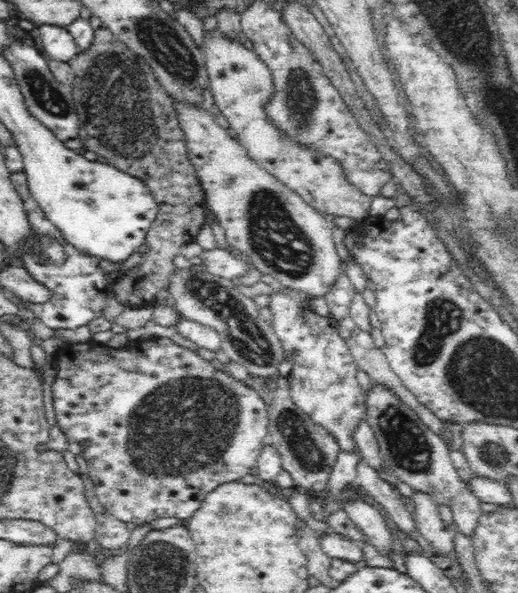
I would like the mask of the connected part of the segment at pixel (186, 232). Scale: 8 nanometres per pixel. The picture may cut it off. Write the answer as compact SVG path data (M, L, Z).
M108 28L97 29L91 48L74 57L68 64L73 67L75 73L71 87L79 115L79 136L82 138L83 146L107 158L111 166L119 166L119 170L127 170L125 173L138 179L143 178L155 202L159 203L159 218L155 218L155 226L151 226L151 238L147 238L145 242L147 251L140 254L134 263L115 273L110 284L111 293L119 304L126 307L151 305L157 293L166 290L170 284L170 275L176 268L173 258L181 252L181 246L194 242L199 230L206 223L205 194L195 175L195 167L186 156L185 135L175 115L177 110L173 98L164 90L164 86L160 84L146 60L129 50Z

